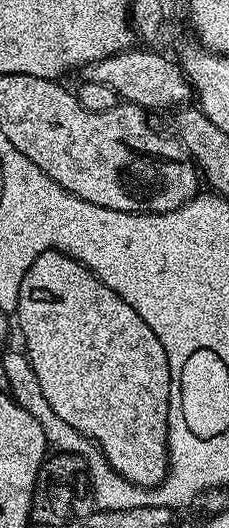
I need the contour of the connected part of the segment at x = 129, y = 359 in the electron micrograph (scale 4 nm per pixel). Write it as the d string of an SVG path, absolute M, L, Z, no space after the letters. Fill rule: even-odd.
M46 251L29 265L25 277L21 281L19 290L19 301L17 312L19 311L19 331L23 334L25 354L30 359L33 372L37 375L37 382L41 385L41 390L45 395L45 401L49 403L49 409L65 421L65 425L73 425L77 433L81 433L84 439L91 440L98 450L102 451L107 458L109 466L114 467L120 475L124 475L130 483L138 483L145 487L157 487L163 482L167 475L167 426L169 425L169 397L171 396L171 374L169 373L169 361L165 357L165 349L161 341L157 341L157 333L141 321L141 317L120 297L113 293L98 277L82 263L72 259L70 255L65 255L61 251Z

